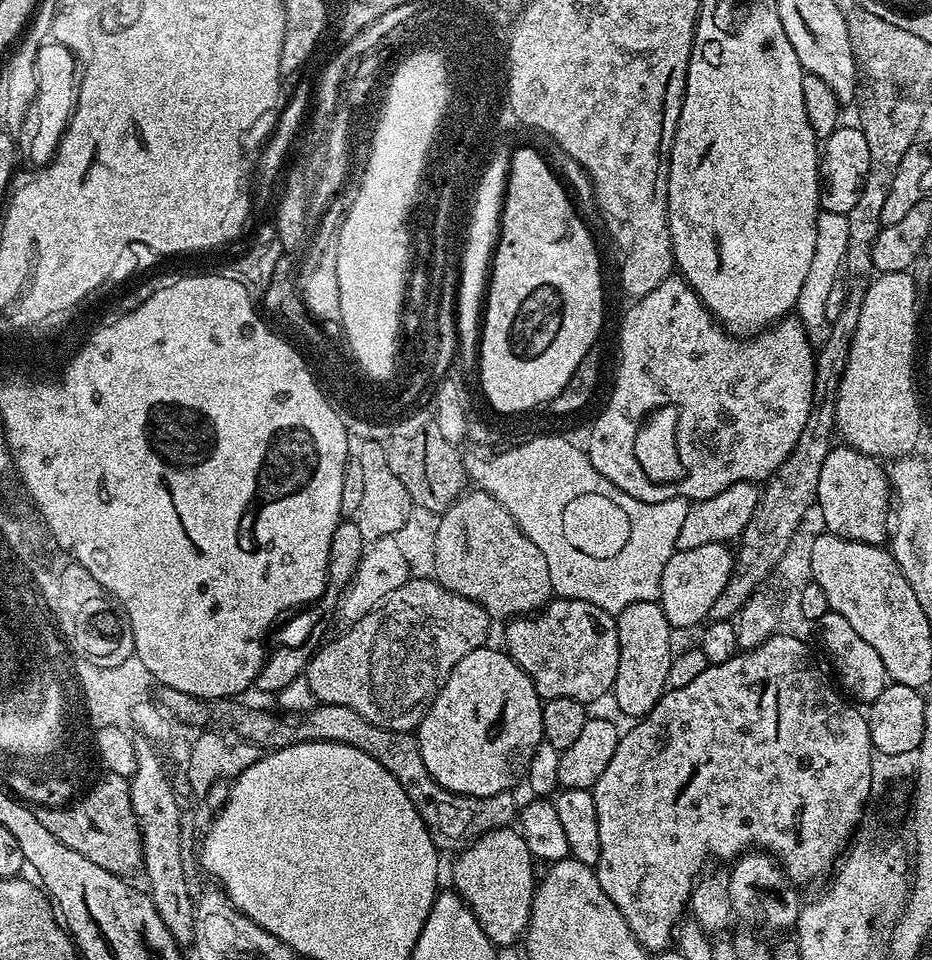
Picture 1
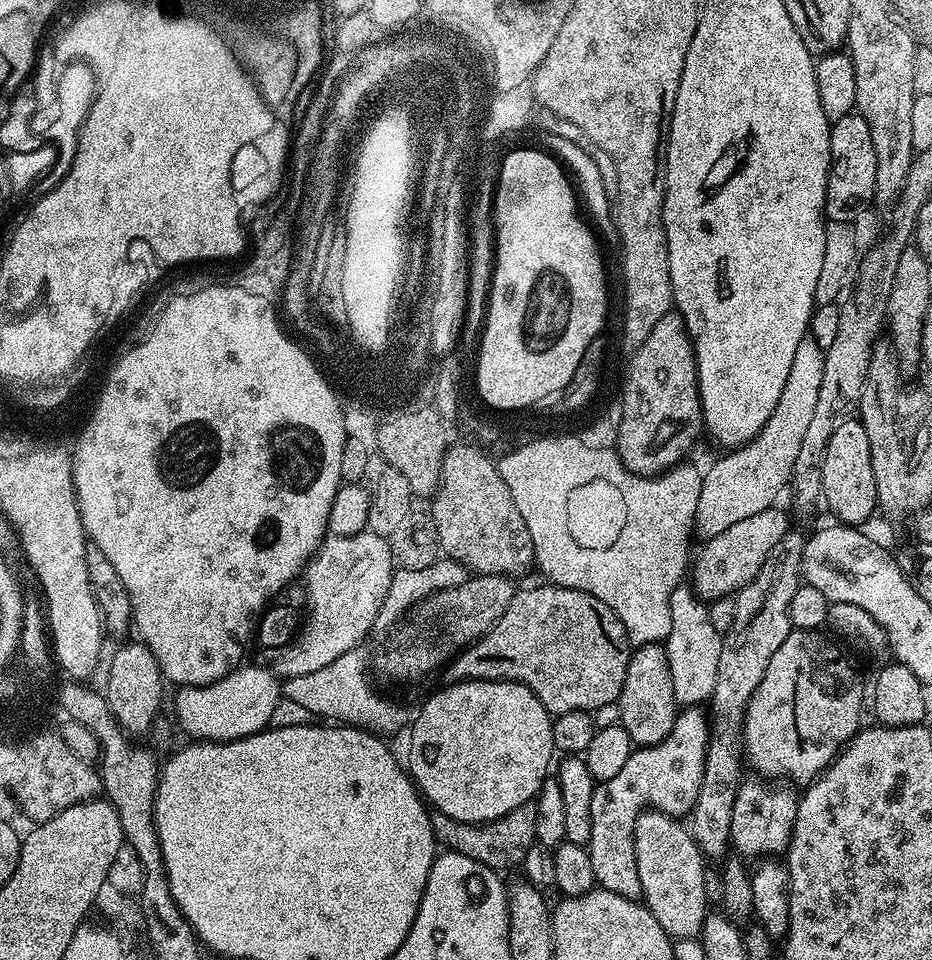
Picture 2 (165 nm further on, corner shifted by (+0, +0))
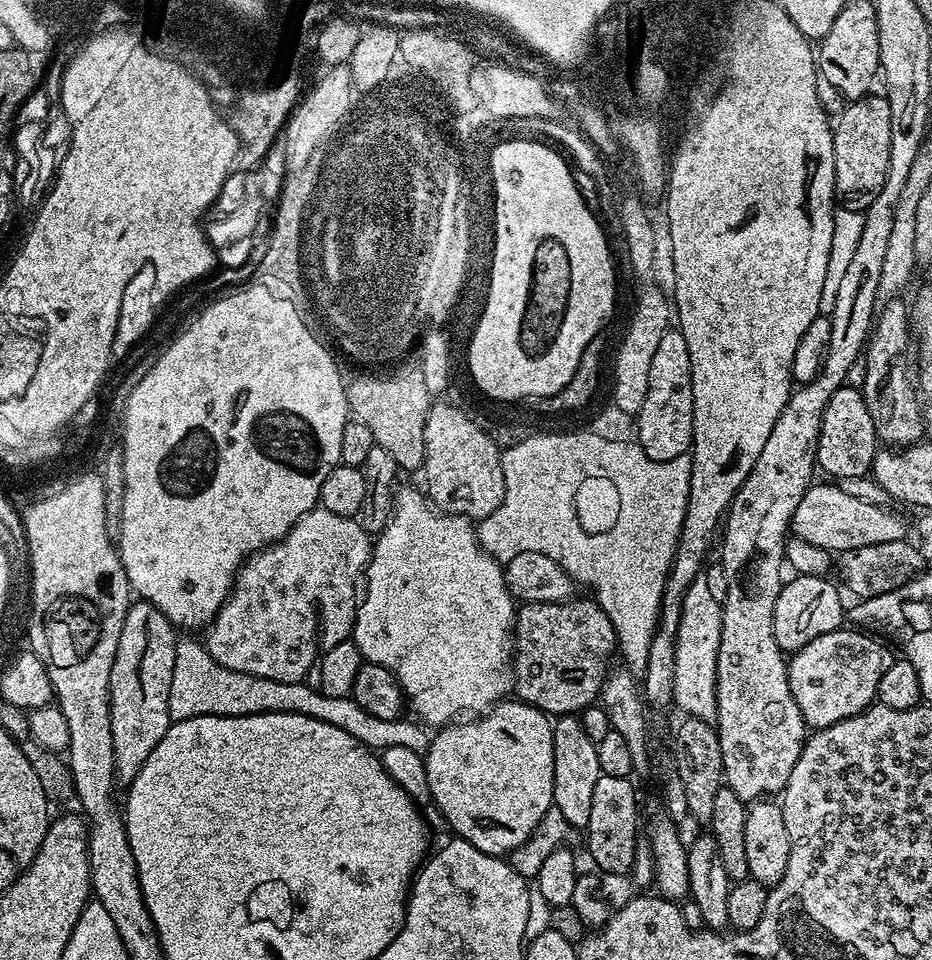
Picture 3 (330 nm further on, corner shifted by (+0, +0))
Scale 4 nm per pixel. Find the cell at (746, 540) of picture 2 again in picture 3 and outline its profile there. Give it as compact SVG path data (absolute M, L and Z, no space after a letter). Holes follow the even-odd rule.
M816 482L809 485L802 502L792 515L790 530L795 539L804 540L833 554L841 554L864 546L902 540L907 521L888 510L883 505L851 497L838 484Z

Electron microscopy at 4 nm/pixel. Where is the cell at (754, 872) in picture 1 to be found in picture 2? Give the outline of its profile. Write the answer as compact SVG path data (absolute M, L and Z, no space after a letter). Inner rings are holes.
M751 778L752 780L745 779L740 785L738 794L734 798L734 810L730 814L730 838L732 839L731 847L734 849L735 855L740 858L749 858L748 856L760 856L756 858L776 858L781 854L787 853L788 843L792 840L792 827L796 821L796 806L798 803L797 793L792 793L793 789L784 782L769 782L764 778Z

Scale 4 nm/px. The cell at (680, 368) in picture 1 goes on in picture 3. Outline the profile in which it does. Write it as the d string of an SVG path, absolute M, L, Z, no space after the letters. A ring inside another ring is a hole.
M669 330L658 341L654 362L650 362L650 378L646 390L646 402L635 417L640 448L650 458L666 462L670 458L685 455L692 446L692 371L690 350L686 338L679 330Z

